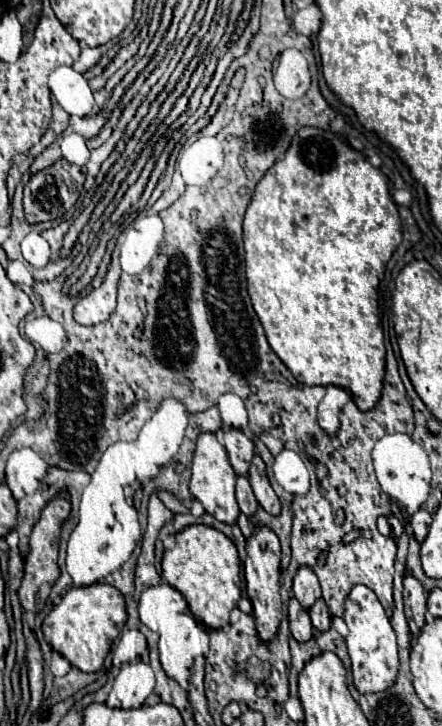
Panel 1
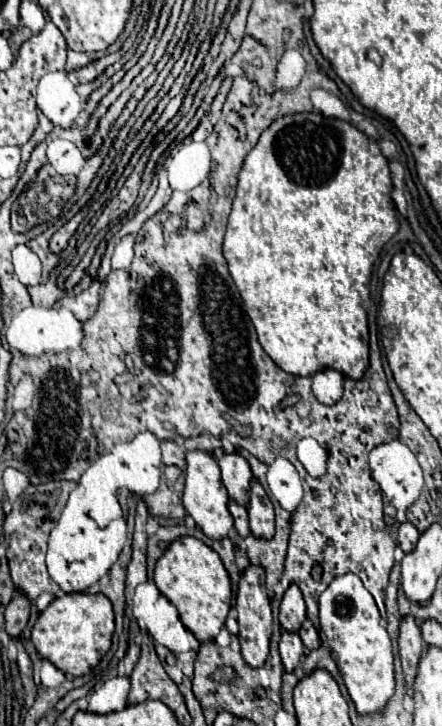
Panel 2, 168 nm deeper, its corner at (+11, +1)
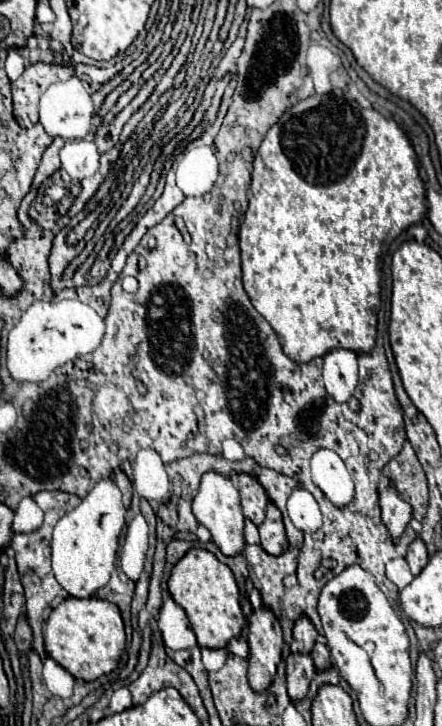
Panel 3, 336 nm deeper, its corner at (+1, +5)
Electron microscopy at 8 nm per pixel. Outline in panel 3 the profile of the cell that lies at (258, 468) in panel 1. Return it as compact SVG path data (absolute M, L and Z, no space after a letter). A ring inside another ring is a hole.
M272 502L268 504L266 518L260 524L260 546L268 554L276 554L276 556L282 554L284 548L288 546L284 522L282 522L282 514L280 514L280 510Z

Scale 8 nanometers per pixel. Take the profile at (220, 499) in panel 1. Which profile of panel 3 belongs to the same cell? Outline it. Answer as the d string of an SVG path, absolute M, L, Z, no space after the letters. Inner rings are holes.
M214 470L206 472L200 480L200 488L198 488L198 494L192 502L192 510L194 510L194 516L198 518L198 522L210 530L212 540L226 556L236 556L244 550L244 544L246 544L244 542L244 514L240 508L238 490L230 482L228 476L214 472Z

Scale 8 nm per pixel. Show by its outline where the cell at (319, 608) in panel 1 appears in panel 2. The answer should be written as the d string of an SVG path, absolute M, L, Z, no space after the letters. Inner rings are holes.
M306 618L306 622L302 624L302 628L300 628L300 640L302 640L302 644L304 644L304 648L310 652L310 650L316 650L318 646L320 646L320 636L318 636L318 632L316 632L316 628L312 626L312 622Z

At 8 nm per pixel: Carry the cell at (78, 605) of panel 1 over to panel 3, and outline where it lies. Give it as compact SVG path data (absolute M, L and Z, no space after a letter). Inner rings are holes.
M68 596L58 604L44 624L46 652L74 678L96 680L112 672L124 650L124 624L116 604L102 598L74 598Z

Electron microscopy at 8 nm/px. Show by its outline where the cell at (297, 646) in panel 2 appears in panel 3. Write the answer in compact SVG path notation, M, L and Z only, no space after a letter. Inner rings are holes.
M290 654L286 658L286 676L288 676L288 694L292 702L302 700L308 694L310 680L316 668L310 654Z

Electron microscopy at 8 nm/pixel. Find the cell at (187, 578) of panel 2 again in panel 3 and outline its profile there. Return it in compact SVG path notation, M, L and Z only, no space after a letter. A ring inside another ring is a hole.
M190 548L168 578L168 590L176 604L180 604L190 620L190 626L202 648L222 648L230 638L240 636L244 626L244 614L240 608L240 590L232 570L220 562L206 548Z

